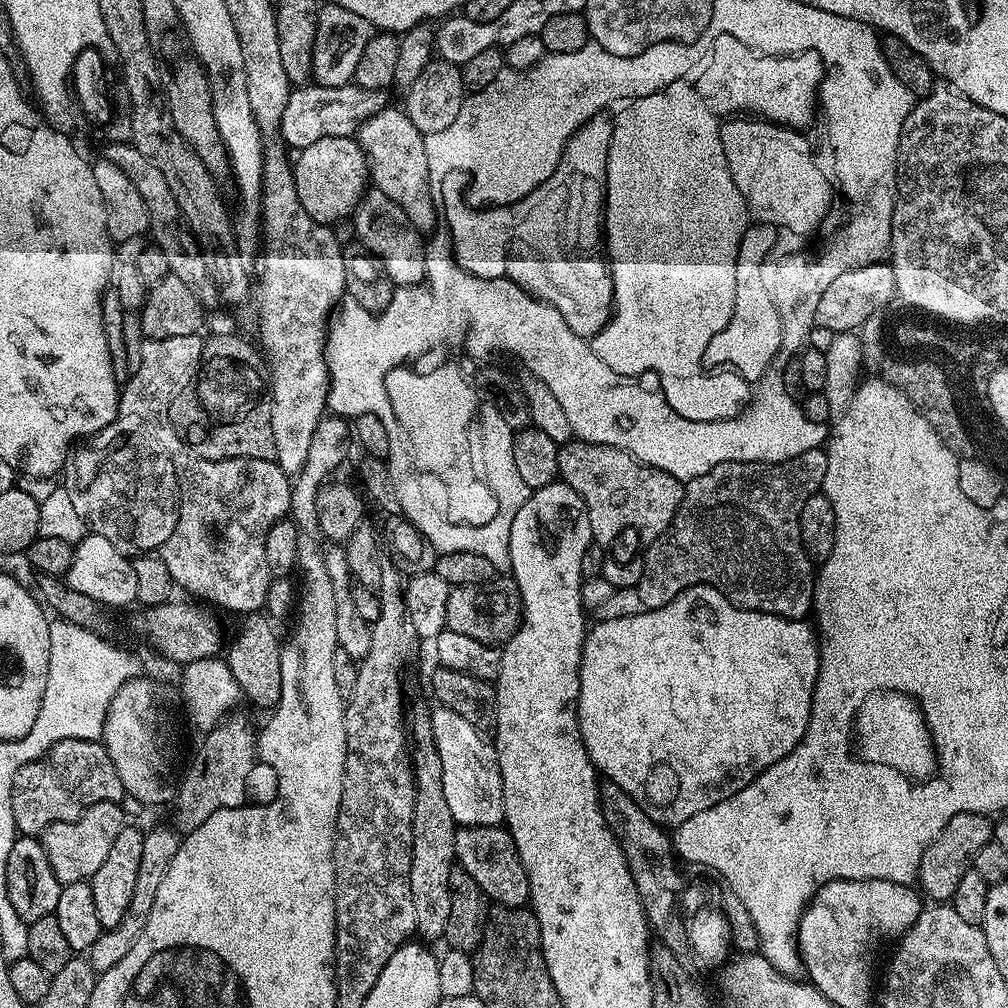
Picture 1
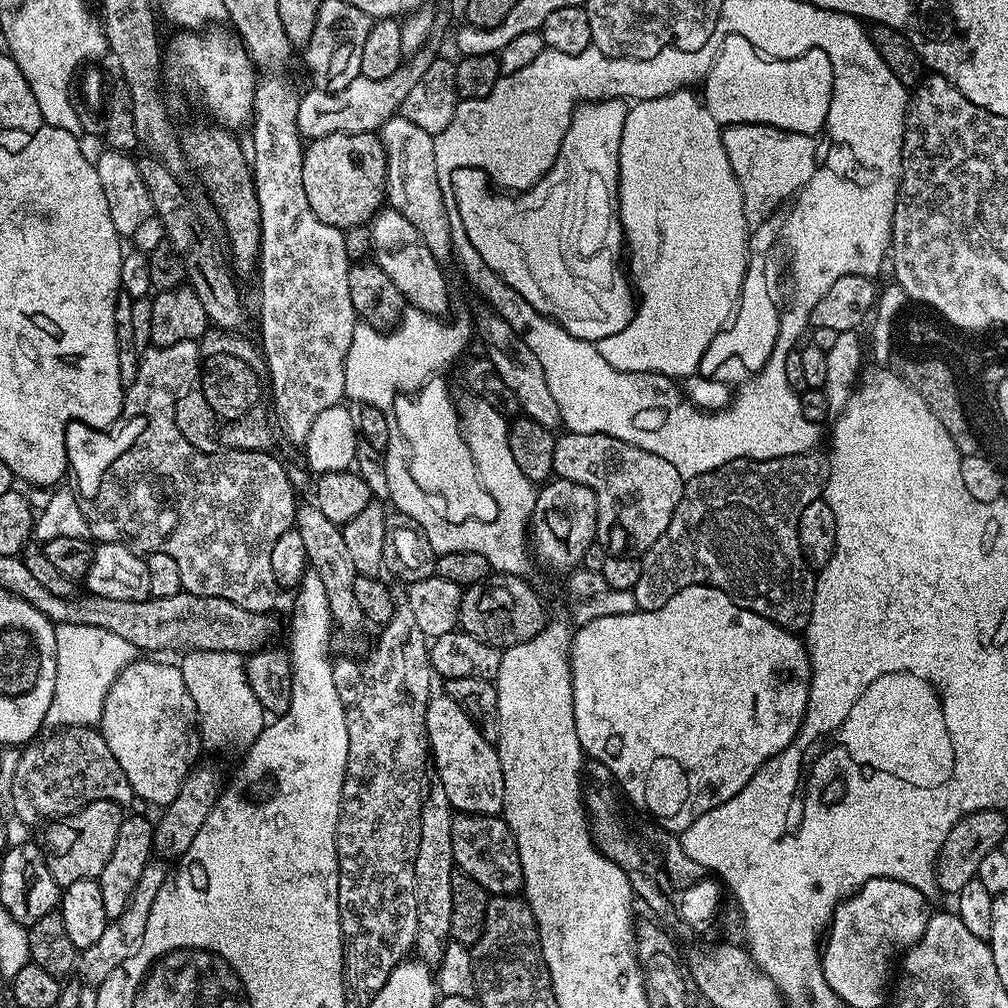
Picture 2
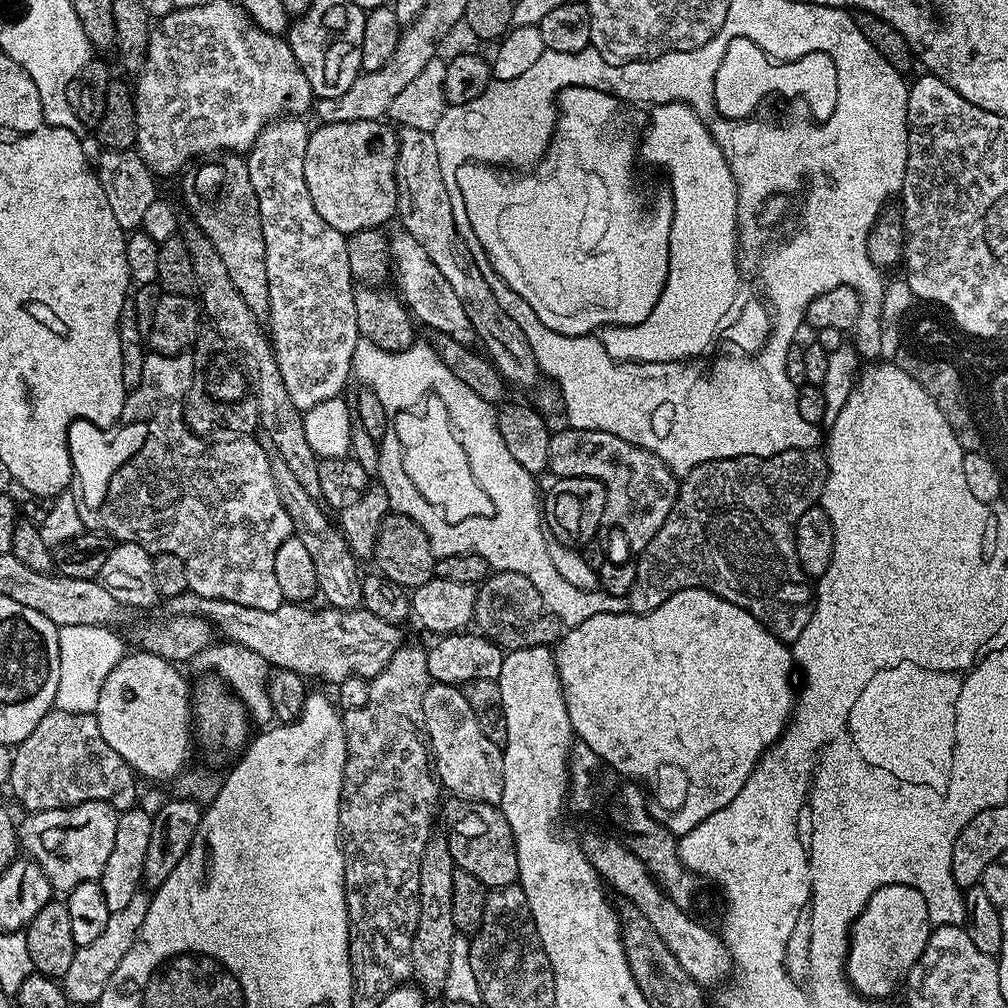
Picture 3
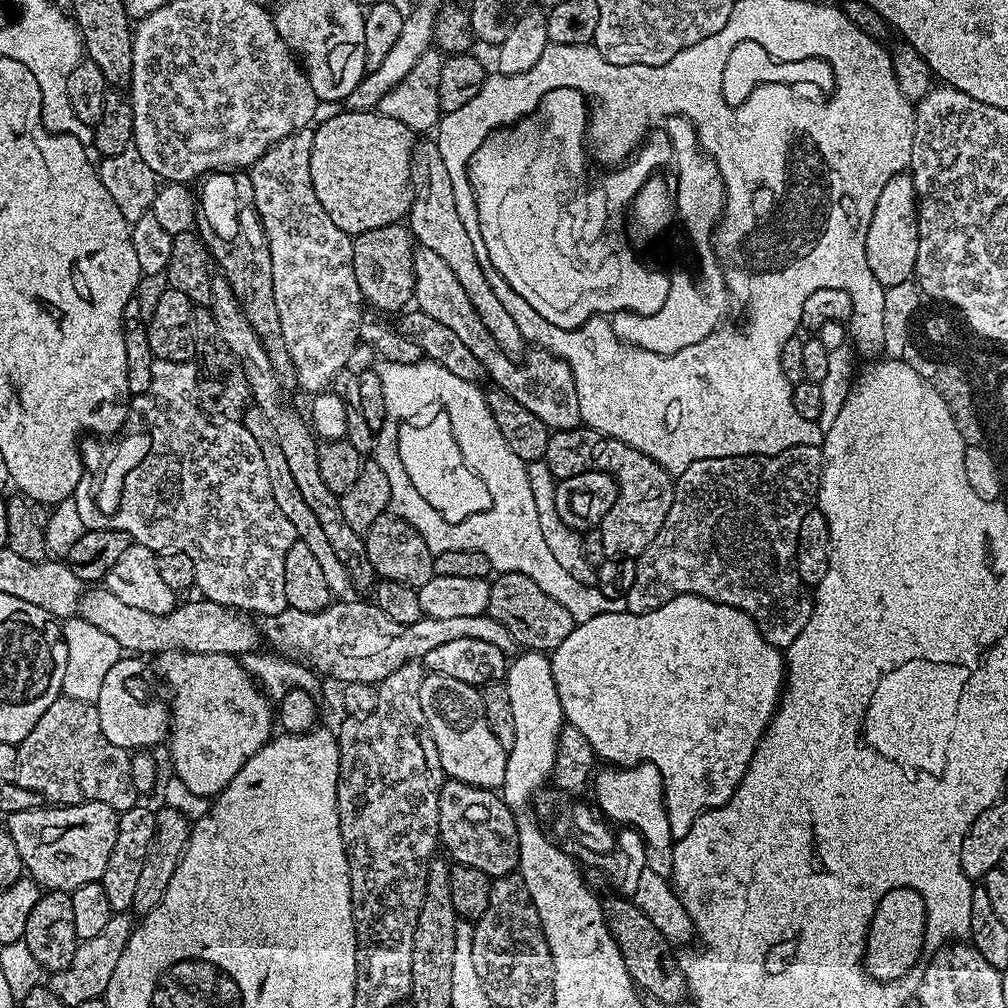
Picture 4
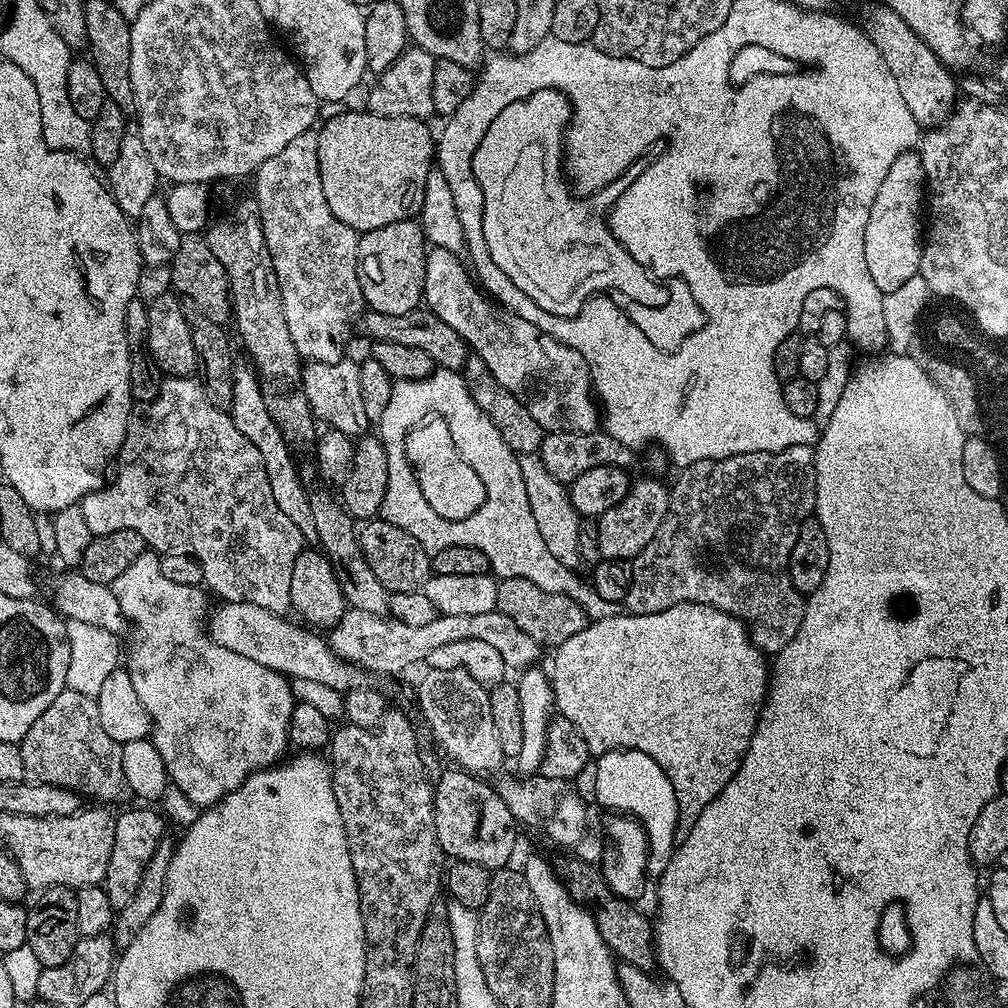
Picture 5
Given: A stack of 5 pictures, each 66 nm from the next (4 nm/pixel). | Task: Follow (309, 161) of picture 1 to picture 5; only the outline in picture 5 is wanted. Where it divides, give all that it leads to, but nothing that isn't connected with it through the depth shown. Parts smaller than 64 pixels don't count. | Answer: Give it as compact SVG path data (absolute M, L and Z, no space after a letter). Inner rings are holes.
M361 110L361 112L340 112L337 116L330 117L324 125L322 124L318 128L320 134L318 138L318 170L322 174L322 190L326 194L326 202L334 214L334 218L338 218L338 222L346 222L346 226L350 226L361 234L399 220L411 220L419 213L420 209L424 207L426 182L428 175L434 171L434 157L438 152L434 132L427 128L429 125L425 121L413 116L379 116L373 112Z

